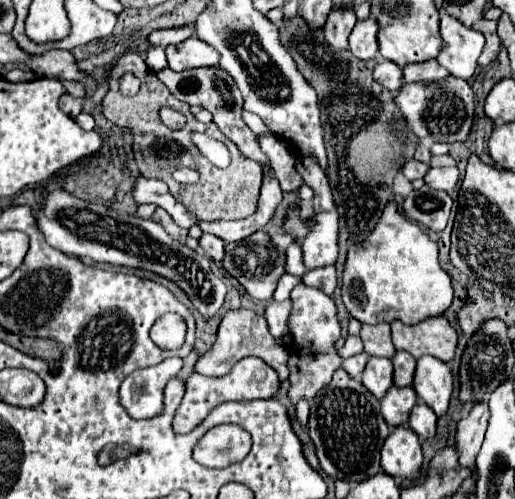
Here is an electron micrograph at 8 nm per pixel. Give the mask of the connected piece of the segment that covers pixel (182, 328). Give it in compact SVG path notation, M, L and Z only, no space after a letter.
M164 314L150 330L150 338L164 350L176 350L186 336L186 324L178 314Z

